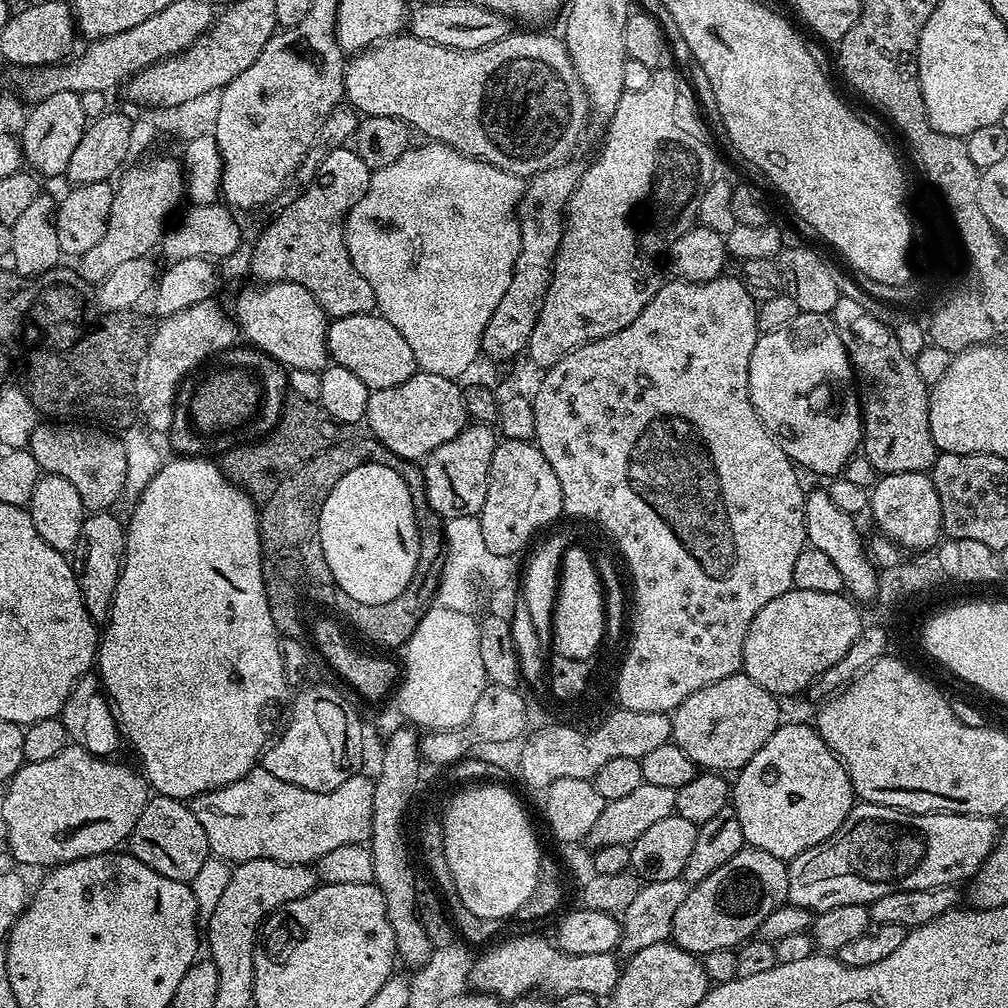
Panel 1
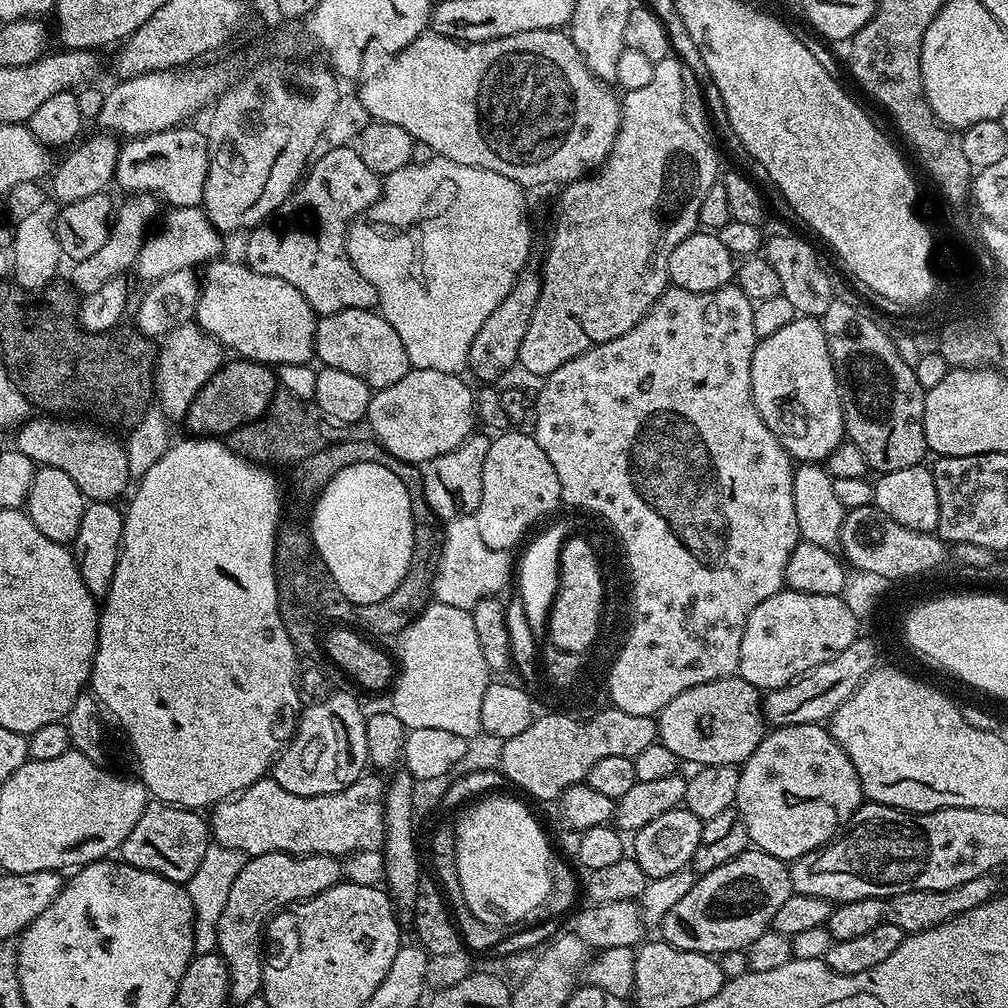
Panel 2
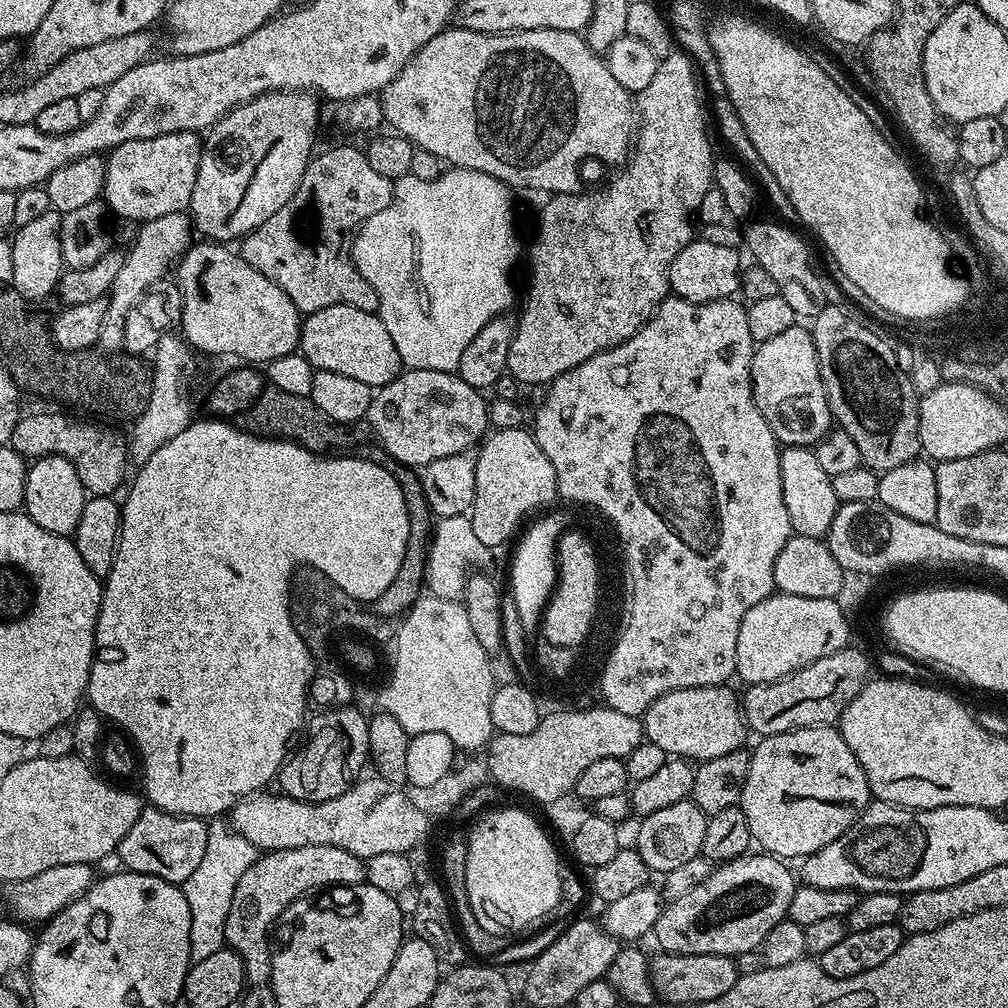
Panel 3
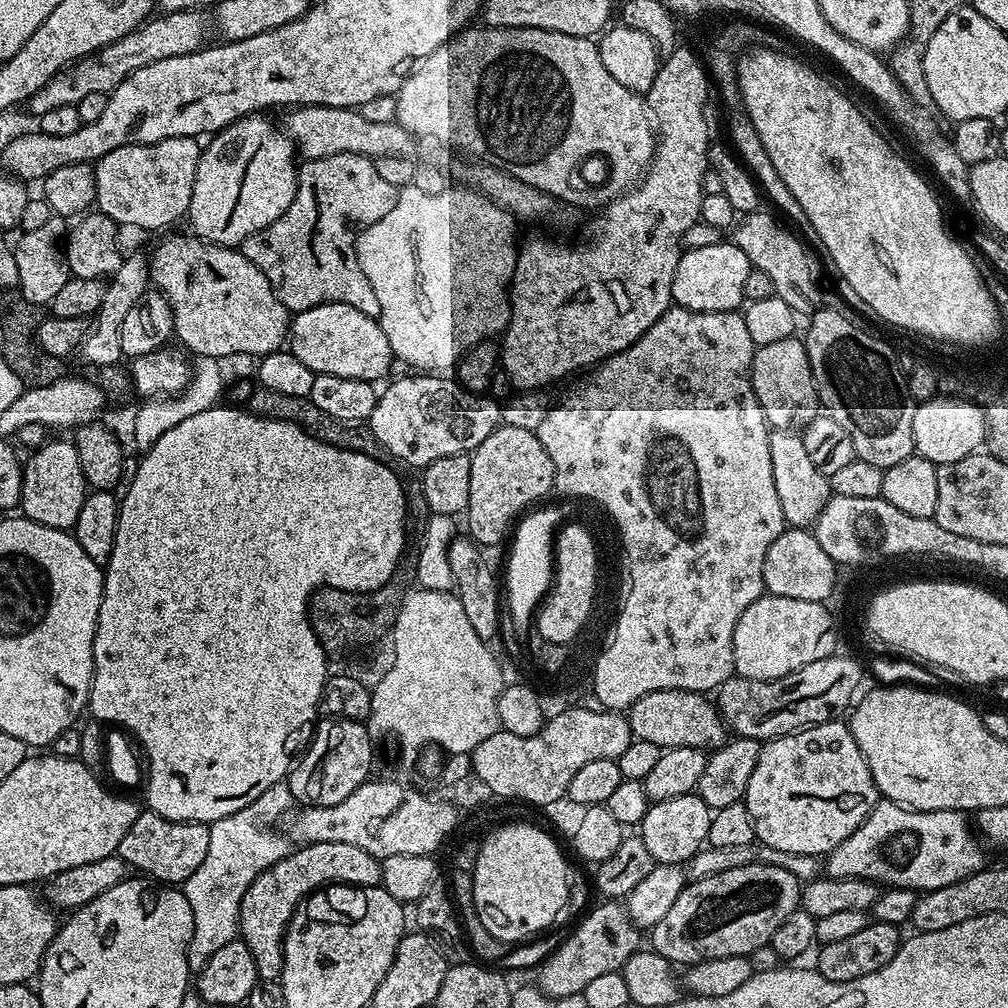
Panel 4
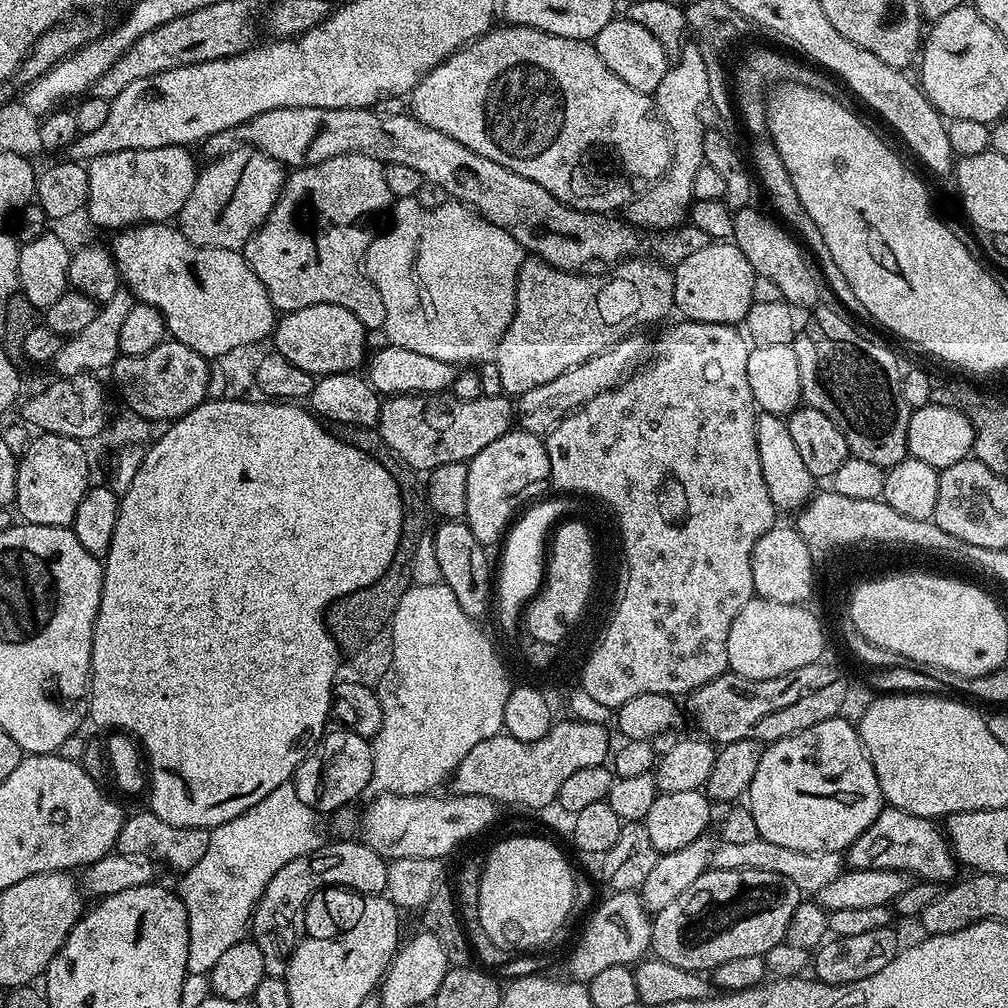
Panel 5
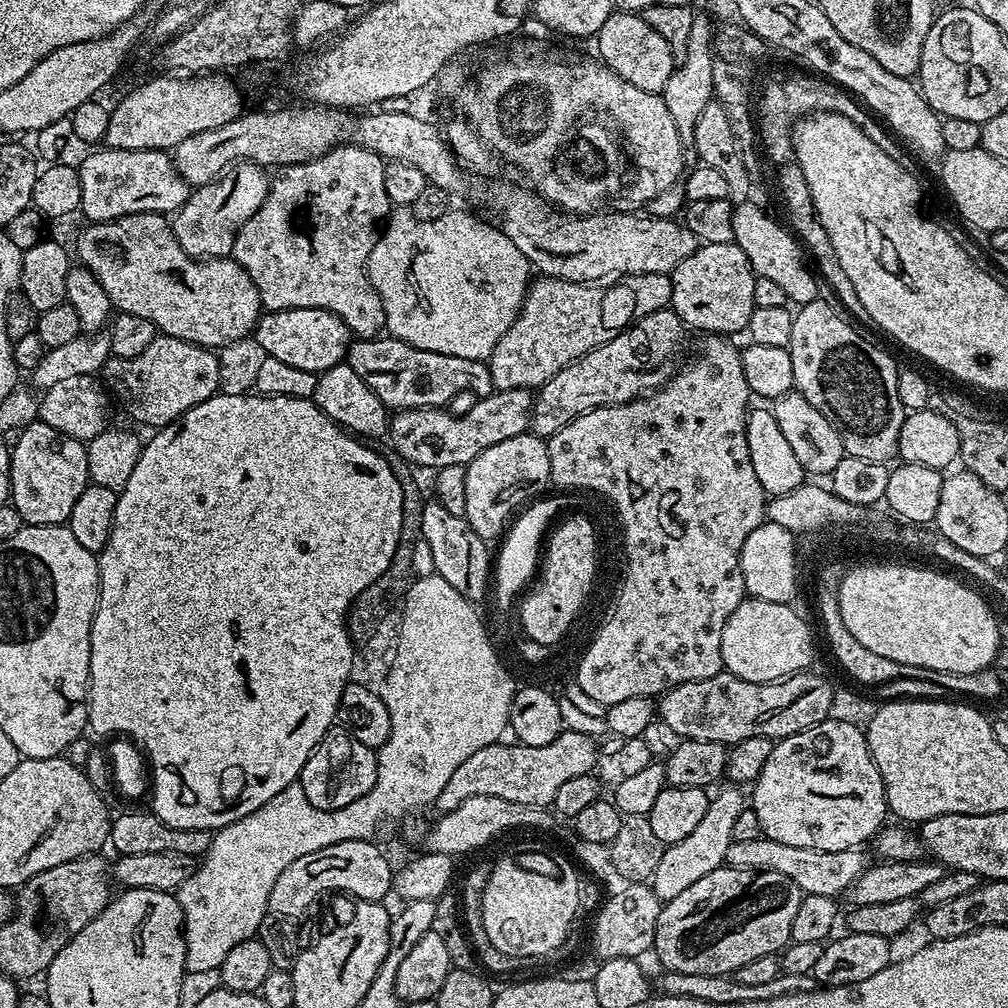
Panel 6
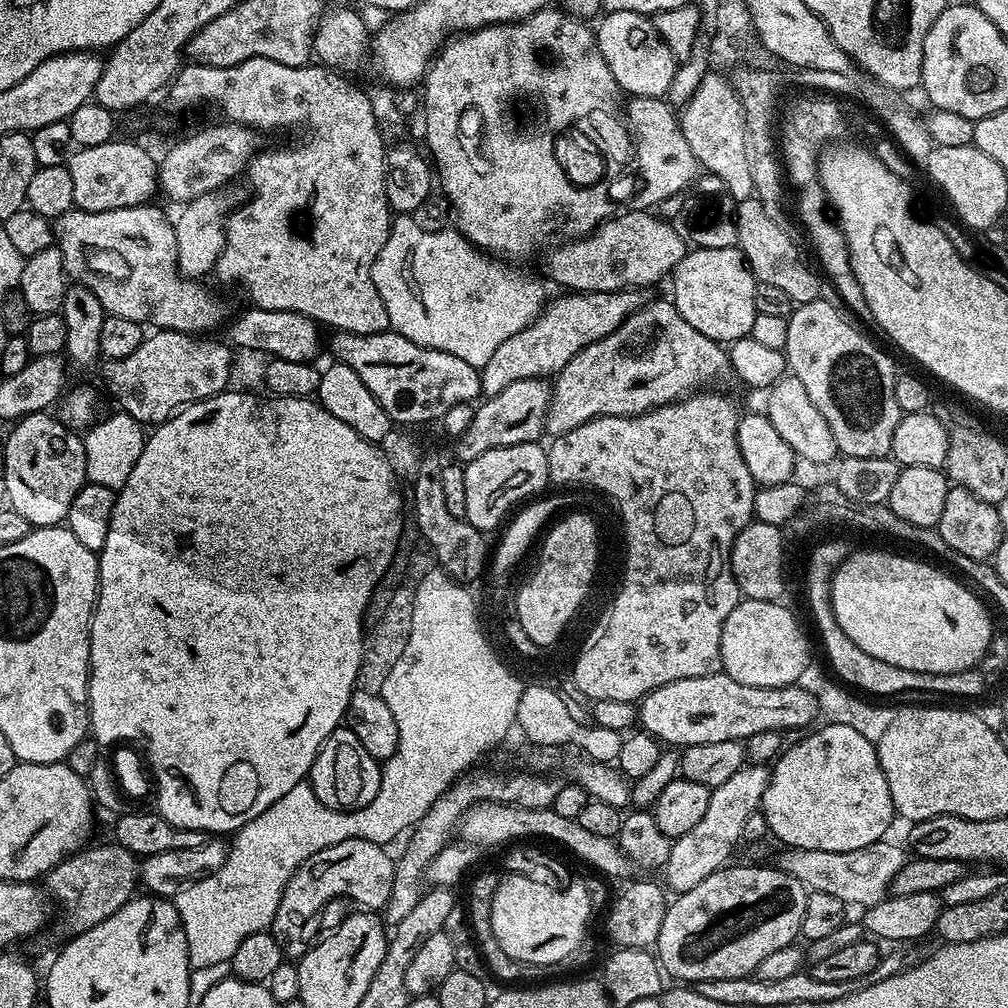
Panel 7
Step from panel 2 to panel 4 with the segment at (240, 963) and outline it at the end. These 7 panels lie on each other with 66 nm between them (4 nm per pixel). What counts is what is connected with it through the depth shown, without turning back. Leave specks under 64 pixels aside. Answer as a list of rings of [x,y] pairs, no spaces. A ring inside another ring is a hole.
[[[346,842],[305,844],[289,851],[286,858],[262,870],[262,874],[258,874],[254,882],[250,882],[250,890],[246,890],[242,898],[238,936],[246,942],[246,946],[250,946],[250,954],[254,954],[254,966],[258,966],[260,979],[279,980],[284,965],[284,931],[288,929],[288,921],[296,913],[296,907],[304,903],[307,896],[311,896],[317,888],[323,888],[329,884],[351,884],[358,888],[371,888],[379,885],[380,861],[366,854],[366,850],[361,850],[359,846],[350,846]]]

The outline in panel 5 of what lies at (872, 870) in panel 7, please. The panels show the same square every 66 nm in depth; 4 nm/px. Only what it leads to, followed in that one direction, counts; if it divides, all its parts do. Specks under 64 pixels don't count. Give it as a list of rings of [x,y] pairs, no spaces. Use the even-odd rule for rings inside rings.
[[[759,839],[754,842],[720,842],[713,847],[710,861],[712,868],[718,870],[770,870],[790,878],[798,886],[801,894],[815,894],[822,886],[829,885],[845,871],[846,860],[839,852],[807,852],[790,850],[787,846],[778,846],[774,842]]]

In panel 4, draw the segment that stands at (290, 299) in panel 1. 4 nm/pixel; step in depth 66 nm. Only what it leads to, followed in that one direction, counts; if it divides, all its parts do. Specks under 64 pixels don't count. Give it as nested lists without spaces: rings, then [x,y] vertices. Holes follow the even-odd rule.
[[[191,235],[168,236],[150,255],[148,266],[150,284],[170,302],[174,314],[172,327],[175,339],[181,340],[192,351],[193,357],[215,356],[226,354],[250,354],[257,358],[269,352],[281,351],[288,339],[290,313],[286,306],[274,294],[266,274],[254,266],[235,247],[223,248],[220,244],[209,244],[207,240],[197,240]]]

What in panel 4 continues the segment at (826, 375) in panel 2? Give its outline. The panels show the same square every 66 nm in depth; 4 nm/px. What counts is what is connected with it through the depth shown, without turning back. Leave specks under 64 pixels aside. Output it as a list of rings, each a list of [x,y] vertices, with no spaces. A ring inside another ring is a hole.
[[[793,338],[756,348],[752,353],[752,385],[754,386],[754,394],[764,411],[764,419],[773,429],[803,430],[821,411],[820,399],[816,393],[816,383],[812,377],[803,339]]]

